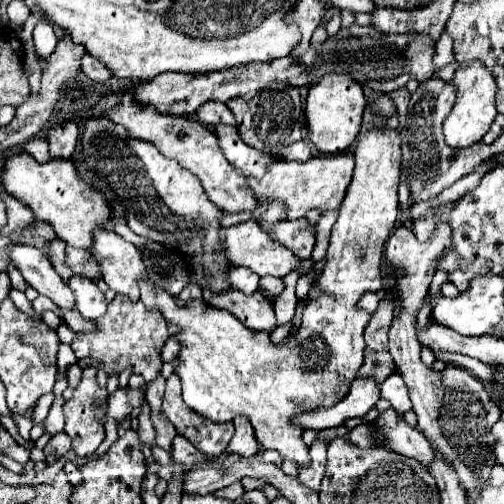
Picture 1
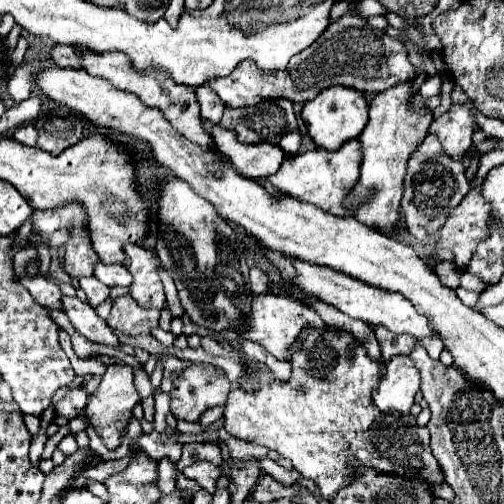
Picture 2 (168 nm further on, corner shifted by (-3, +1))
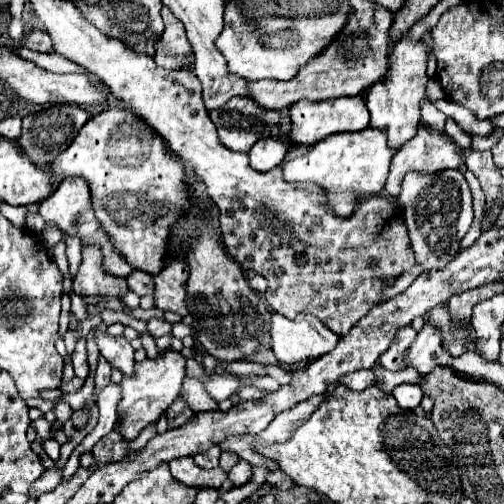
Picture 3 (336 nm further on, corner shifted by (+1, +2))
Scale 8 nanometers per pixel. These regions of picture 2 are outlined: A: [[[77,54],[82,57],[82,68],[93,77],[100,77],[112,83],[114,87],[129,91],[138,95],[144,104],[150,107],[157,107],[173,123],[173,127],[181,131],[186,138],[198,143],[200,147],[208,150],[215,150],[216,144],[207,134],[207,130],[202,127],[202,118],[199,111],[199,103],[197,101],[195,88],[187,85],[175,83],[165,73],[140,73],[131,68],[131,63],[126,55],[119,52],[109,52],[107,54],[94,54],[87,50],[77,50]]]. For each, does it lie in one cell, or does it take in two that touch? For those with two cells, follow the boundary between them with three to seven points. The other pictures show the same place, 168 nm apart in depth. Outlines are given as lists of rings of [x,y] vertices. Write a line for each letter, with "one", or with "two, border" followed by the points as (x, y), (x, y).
A: one

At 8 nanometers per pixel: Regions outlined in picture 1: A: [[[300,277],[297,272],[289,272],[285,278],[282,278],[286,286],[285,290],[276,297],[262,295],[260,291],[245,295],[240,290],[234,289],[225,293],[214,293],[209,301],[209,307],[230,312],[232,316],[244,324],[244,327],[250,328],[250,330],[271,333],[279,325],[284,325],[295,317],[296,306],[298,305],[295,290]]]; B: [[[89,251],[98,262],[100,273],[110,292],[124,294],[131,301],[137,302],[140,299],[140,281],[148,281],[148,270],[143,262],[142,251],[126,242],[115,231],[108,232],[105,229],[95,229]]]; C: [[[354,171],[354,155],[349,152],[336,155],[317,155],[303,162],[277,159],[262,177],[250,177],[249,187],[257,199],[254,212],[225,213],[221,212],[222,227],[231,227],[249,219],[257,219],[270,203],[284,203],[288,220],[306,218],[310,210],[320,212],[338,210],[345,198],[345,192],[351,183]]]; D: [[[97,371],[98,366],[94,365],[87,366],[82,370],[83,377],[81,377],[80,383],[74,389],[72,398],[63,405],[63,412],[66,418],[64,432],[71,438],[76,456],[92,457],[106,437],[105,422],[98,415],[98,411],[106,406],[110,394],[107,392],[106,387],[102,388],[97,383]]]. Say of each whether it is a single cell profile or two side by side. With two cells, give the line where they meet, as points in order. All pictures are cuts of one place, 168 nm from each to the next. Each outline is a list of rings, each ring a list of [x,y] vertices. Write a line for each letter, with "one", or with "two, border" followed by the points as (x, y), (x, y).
A: two, border (274, 297), (272, 303), (274, 307), (272, 309), (278, 325)
B: one
C: one
D: one

